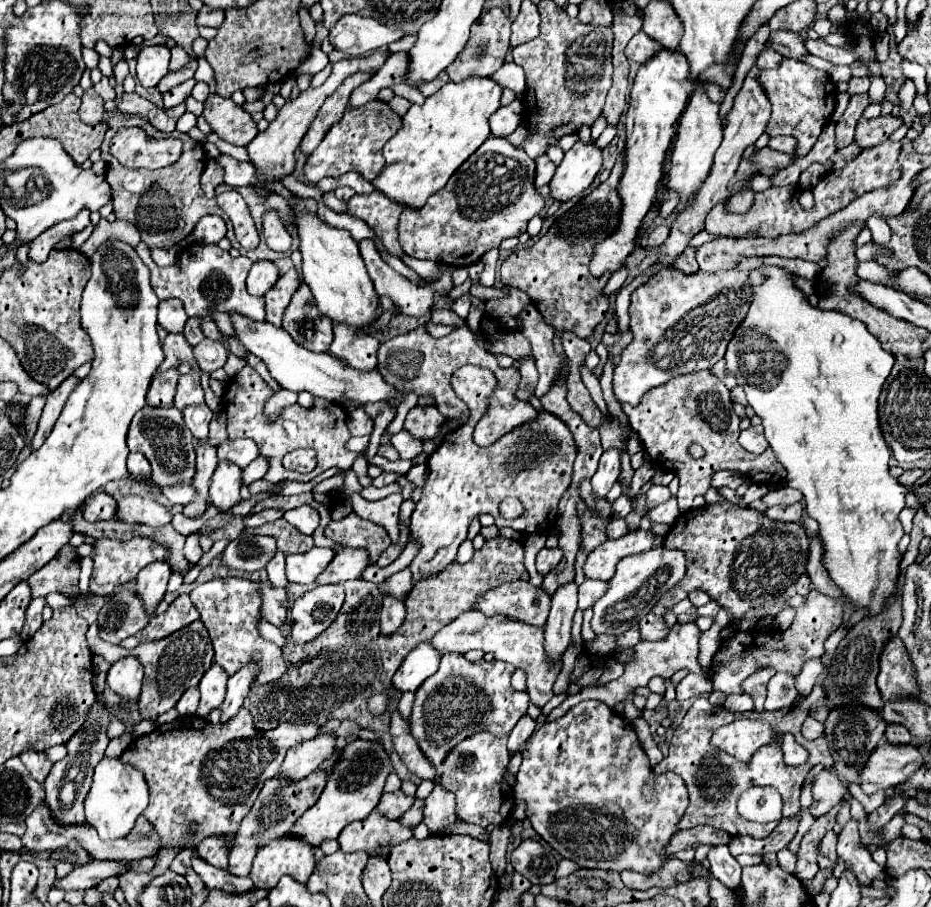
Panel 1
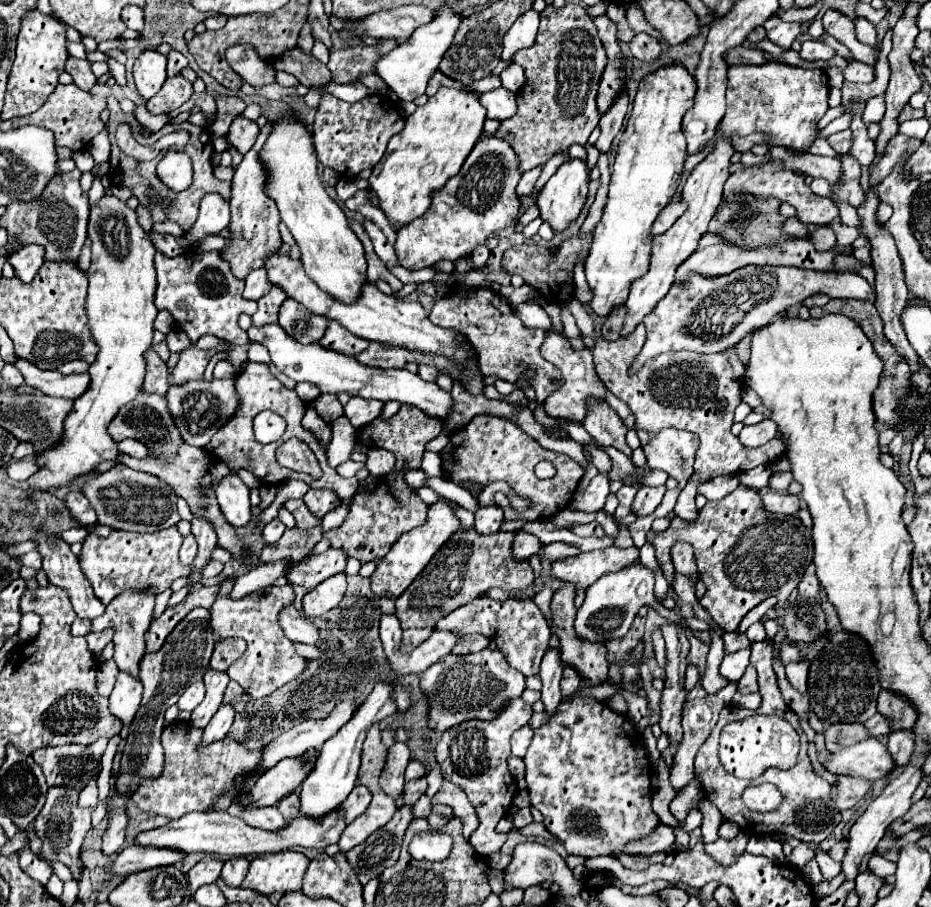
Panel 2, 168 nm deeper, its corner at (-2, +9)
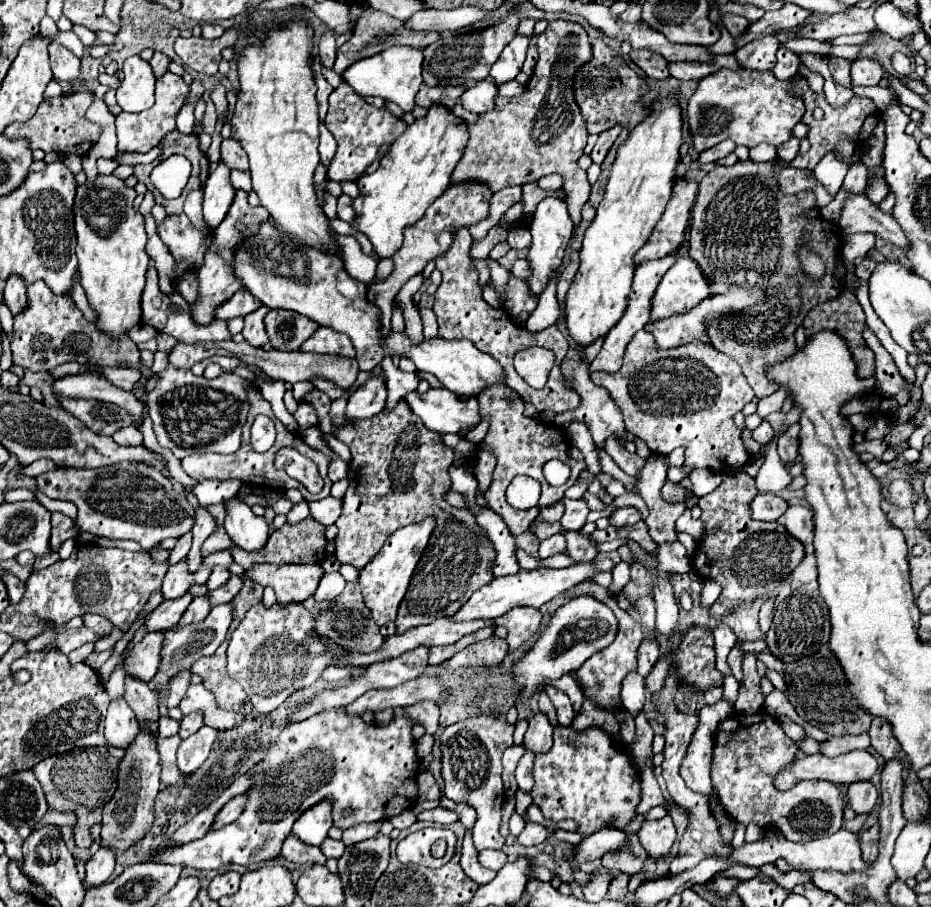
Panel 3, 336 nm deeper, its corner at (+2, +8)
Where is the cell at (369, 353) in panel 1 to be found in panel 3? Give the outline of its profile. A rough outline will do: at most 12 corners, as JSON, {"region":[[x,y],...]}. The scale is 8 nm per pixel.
{"region":[[319,327],[299,349],[355,357],[349,337]]}

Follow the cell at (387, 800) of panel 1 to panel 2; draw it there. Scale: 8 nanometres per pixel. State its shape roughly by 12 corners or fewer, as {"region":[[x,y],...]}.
{"region":[[425,778],[405,784],[405,804],[411,806],[427,792]]}

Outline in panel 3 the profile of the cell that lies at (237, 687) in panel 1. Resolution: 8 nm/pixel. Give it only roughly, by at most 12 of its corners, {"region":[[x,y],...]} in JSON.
{"region":[[203,725],[183,739],[179,771],[197,771],[209,757],[219,731]]}

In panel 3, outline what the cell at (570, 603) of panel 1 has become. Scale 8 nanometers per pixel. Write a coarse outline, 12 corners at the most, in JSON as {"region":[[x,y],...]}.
{"region":[[545,713],[529,721],[525,747],[533,753],[549,751],[553,725]]}

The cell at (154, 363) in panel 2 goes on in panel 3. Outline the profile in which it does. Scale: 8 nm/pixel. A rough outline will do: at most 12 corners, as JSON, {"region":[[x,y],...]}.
{"region":[[35,281],[15,317],[13,363],[141,369],[131,339],[111,341],[71,295]]}

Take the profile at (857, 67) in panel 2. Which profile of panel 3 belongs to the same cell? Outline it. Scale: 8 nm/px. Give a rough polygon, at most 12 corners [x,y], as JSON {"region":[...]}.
{"region":[[873,59],[851,63],[853,85],[877,85],[883,67]]}

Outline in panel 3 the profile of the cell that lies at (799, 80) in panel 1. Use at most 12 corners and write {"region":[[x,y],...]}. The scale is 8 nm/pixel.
{"region":[[719,69],[687,121],[695,153],[723,139],[783,145],[803,119],[793,79]]}

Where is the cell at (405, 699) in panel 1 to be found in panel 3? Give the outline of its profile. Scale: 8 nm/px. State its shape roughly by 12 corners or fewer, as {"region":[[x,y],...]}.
{"region":[[439,797],[439,805],[453,809],[465,829],[473,827],[475,809]]}

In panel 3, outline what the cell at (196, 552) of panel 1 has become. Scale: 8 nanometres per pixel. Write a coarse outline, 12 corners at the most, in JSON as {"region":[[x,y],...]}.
{"region":[[187,557],[171,565],[163,579],[163,599],[181,597],[205,584],[212,569],[189,573]]}

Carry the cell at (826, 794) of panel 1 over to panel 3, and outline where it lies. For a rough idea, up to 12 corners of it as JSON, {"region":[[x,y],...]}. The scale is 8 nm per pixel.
{"region":[[857,781],[847,789],[855,813],[869,813],[877,803],[871,781]]}

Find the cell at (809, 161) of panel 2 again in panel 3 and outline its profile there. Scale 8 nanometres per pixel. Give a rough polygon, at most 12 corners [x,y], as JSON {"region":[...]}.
{"region":[[847,193],[843,233],[875,233],[907,249],[891,215],[865,195]]}

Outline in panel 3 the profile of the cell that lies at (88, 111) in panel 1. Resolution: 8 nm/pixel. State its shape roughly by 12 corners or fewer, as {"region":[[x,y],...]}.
{"region":[[59,43],[49,45],[57,81],[75,81],[79,57]]}

